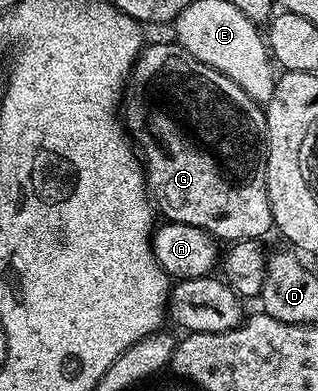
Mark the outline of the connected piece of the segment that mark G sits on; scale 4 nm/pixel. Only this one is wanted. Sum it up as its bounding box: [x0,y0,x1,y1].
[120,42,274,242]

